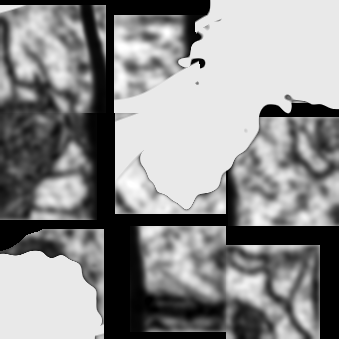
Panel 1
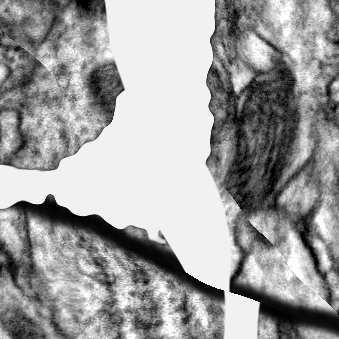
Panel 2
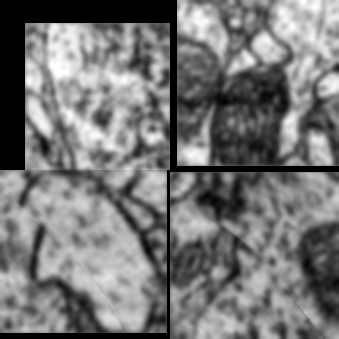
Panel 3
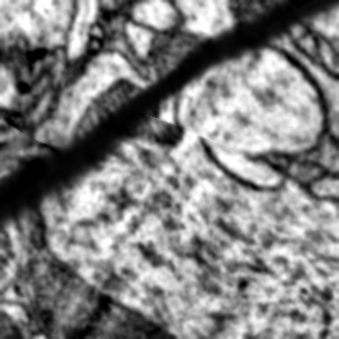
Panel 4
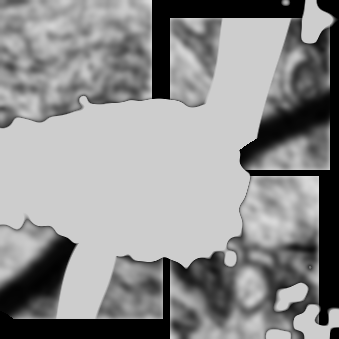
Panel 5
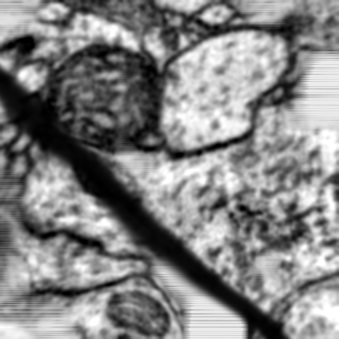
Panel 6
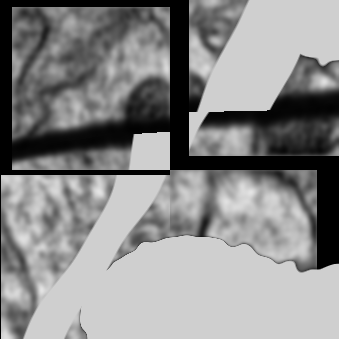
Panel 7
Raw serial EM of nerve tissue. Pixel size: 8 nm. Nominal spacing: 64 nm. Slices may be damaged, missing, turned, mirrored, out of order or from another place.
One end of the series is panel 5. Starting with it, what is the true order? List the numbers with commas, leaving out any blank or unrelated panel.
5, 1, 2, 3, 7, 6, 4

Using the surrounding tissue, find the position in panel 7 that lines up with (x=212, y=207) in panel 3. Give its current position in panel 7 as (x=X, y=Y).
(x=32, y=80)

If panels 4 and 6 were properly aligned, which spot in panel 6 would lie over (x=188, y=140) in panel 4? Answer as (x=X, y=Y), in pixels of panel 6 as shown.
(x=158, y=181)

